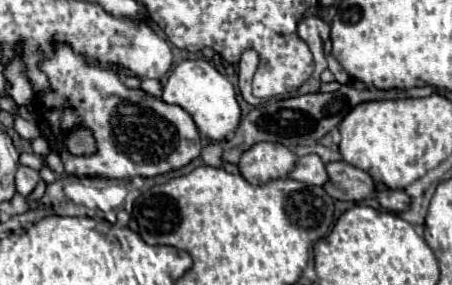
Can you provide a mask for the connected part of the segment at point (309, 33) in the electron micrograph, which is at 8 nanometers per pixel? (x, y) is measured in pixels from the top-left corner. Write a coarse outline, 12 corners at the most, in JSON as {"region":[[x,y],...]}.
{"region":[[306,17],[298,35],[308,43],[316,69],[312,91],[320,87],[320,73],[328,67],[322,45],[330,27],[320,17]]}

